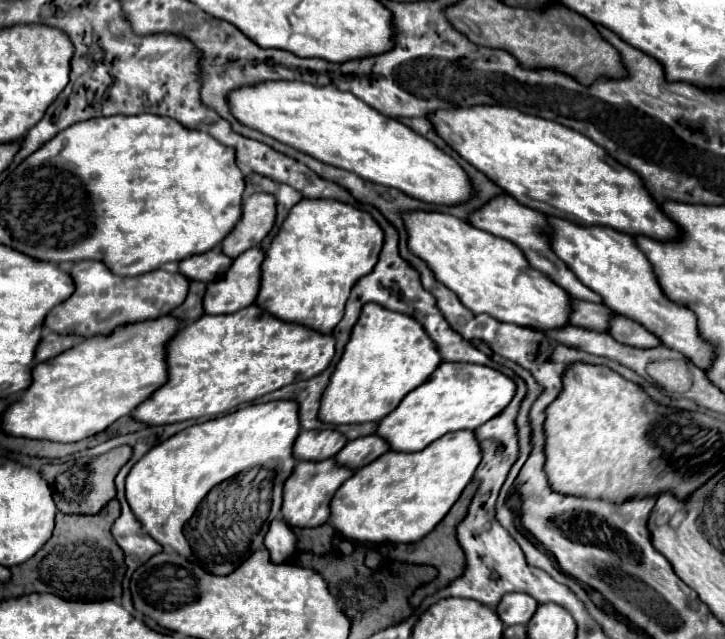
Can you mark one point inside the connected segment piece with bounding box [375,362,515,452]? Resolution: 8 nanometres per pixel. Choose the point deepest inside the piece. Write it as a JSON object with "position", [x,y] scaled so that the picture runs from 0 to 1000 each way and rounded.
{"position":[632,620]}

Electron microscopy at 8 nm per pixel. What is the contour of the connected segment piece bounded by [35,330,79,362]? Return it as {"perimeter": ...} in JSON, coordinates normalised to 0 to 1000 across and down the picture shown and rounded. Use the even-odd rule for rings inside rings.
{"perimeter":[[[59,516],[59,529],[48,551],[48,567],[62,567],[68,560],[76,560],[79,554],[95,548],[106,532],[109,529],[103,526],[81,526],[81,523],[73,523],[70,516]]]}

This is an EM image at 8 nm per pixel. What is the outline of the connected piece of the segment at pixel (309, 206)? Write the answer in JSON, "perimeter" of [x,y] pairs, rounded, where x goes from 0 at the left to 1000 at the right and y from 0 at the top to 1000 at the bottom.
{"perimeter":[[[465,313],[410,316],[388,351],[360,413],[360,451],[352,476],[374,495],[457,523],[473,498],[487,444],[520,413],[528,360],[506,335]]]}

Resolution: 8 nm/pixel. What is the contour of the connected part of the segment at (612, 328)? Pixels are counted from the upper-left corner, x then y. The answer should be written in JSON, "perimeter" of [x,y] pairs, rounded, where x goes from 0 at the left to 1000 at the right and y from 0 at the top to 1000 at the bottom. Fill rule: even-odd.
{"perimeter":[[[846,491],[840,504],[840,526],[854,532],[857,538],[865,541],[879,541],[879,545],[901,545],[912,538],[906,526],[901,526],[892,513],[887,513],[881,504],[873,504],[865,495]]]}

